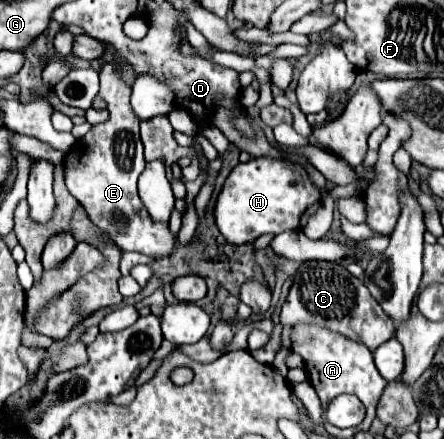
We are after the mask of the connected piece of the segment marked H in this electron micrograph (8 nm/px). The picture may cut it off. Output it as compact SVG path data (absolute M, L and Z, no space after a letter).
M256 157L248 163L238 163L232 173L228 175L222 193L218 195L214 217L220 233L226 237L228 243L244 245L252 243L260 235L284 233L284 231L300 231L306 227L308 219L320 207L320 193L318 203L312 201L310 191L302 183L302 177L292 169L290 161L272 159L272 157Z

